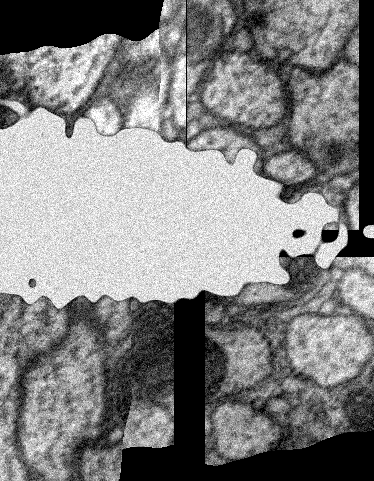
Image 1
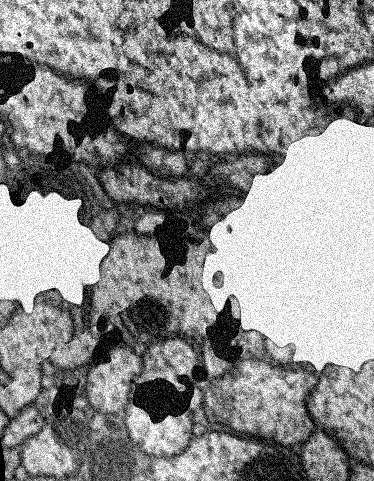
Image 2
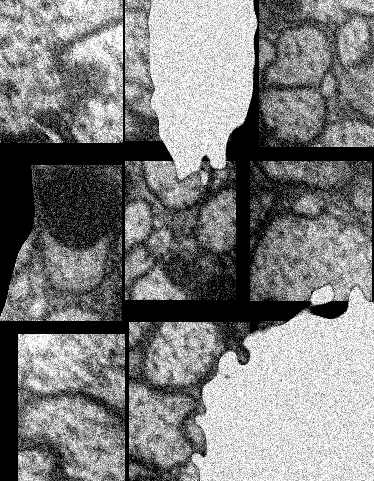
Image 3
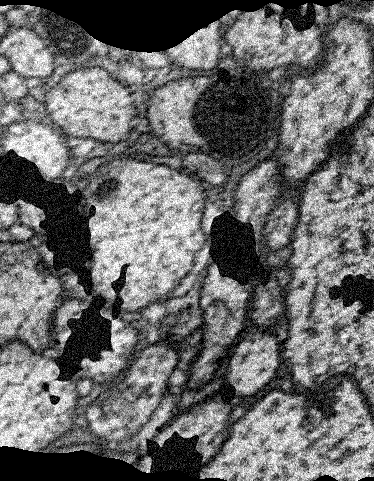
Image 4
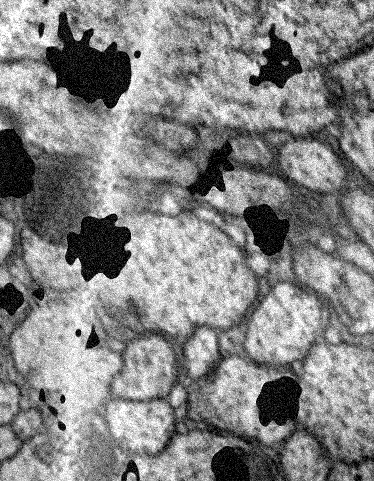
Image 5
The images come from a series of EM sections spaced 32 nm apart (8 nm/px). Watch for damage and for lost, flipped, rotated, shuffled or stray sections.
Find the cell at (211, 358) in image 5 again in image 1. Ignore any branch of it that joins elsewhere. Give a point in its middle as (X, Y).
(290, 167)

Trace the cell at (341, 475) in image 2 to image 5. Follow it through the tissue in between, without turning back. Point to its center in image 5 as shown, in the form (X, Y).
(305, 463)

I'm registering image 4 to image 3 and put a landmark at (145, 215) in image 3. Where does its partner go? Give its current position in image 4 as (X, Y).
(39, 72)

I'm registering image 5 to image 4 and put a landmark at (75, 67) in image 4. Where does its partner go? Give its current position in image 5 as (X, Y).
(9, 360)

